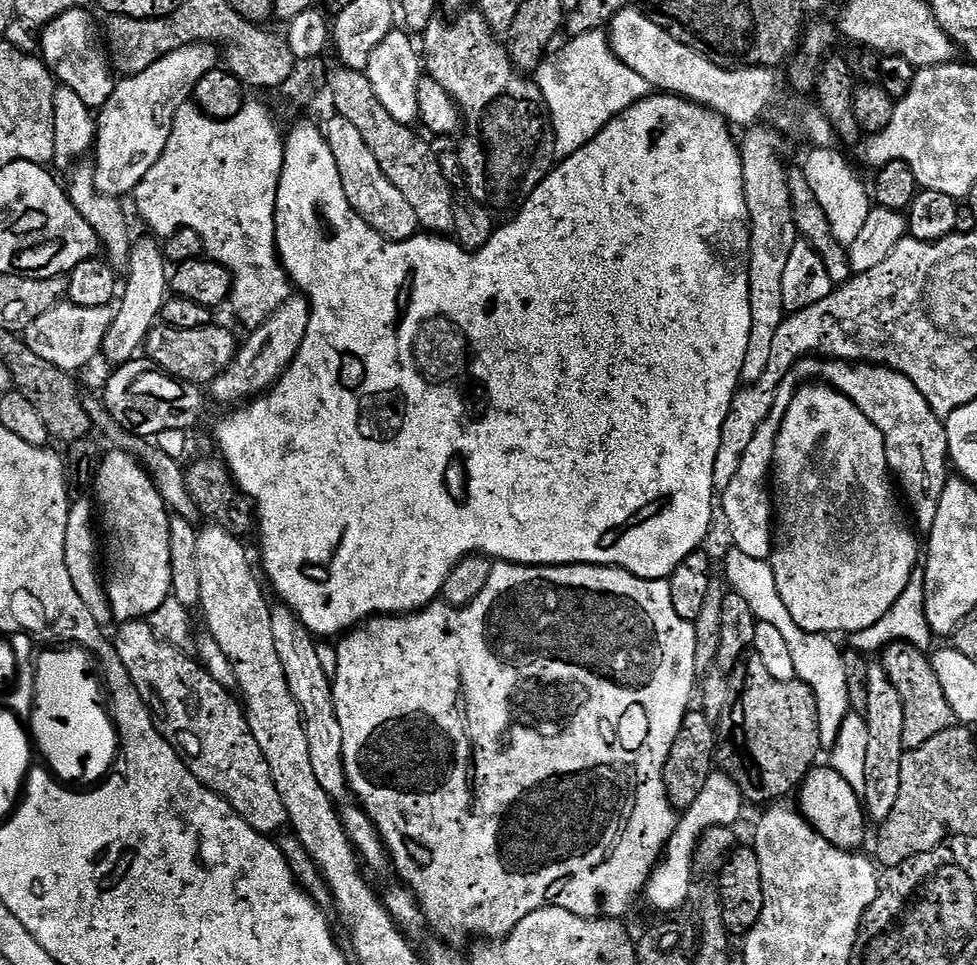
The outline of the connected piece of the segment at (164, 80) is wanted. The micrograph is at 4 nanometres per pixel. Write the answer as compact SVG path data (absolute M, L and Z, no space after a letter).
M195 42L181 46L154 62L141 73L125 75L99 109L96 116L94 145L94 182L104 196L131 197L138 182L150 174L150 166L162 158L166 142L172 133L174 118L182 105L193 99L198 82L210 69L217 67L216 52Z

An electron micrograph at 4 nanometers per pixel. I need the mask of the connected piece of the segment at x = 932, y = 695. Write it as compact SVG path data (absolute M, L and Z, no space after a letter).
M890 644L883 649L883 656L885 672L901 695L902 706L905 707L902 735L905 749L925 746L930 738L957 723L954 710L950 710L950 702L946 702L946 694L942 694L942 685L938 682L938 674L934 674L931 659L921 649L909 644Z

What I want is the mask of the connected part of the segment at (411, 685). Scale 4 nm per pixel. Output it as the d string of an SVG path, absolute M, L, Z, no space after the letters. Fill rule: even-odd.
M493 563L490 570L490 579L486 582L482 594L474 598L463 608L455 608L447 602L433 602L427 608L421 608L419 612L409 612L398 616L377 616L347 633L339 641L337 647L338 674L332 681L332 697L334 706L340 713L342 722L342 756L344 769L351 795L358 801L359 807L367 812L368 817L376 824L380 831L380 837L384 839L384 845L388 848L391 867L401 876L403 883L416 896L417 903L424 911L427 923L437 932L437 937L452 942L464 940L467 936L484 936L480 938L503 938L509 936L530 914L539 908L561 908L570 910L579 916L585 916L591 920L597 918L624 918L624 915L632 908L632 899L640 896L648 886L648 880L652 876L662 853L665 851L665 843L674 834L678 813L672 807L670 798L666 794L666 782L664 781L663 768L670 755L670 748L678 734L682 730L683 719L689 711L688 699L698 688L698 677L695 672L695 626L693 621L678 618L675 613L674 602L670 602L670 586L667 580L647 580L630 574L625 568L616 568L612 564L558 564L550 567L527 564ZM524 684L548 684L548 700L543 700L536 692L531 692Z

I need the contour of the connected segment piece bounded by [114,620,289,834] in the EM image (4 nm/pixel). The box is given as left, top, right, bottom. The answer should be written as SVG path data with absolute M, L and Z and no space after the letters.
M130 620L117 628L120 629L114 635L115 659L134 678L138 694L142 694L164 737L176 747L194 778L227 800L254 830L276 834L272 832L285 827L289 823L286 806L258 746L258 738L250 730L241 701L229 689L214 682L199 659L191 660L187 651L160 640L147 622Z

